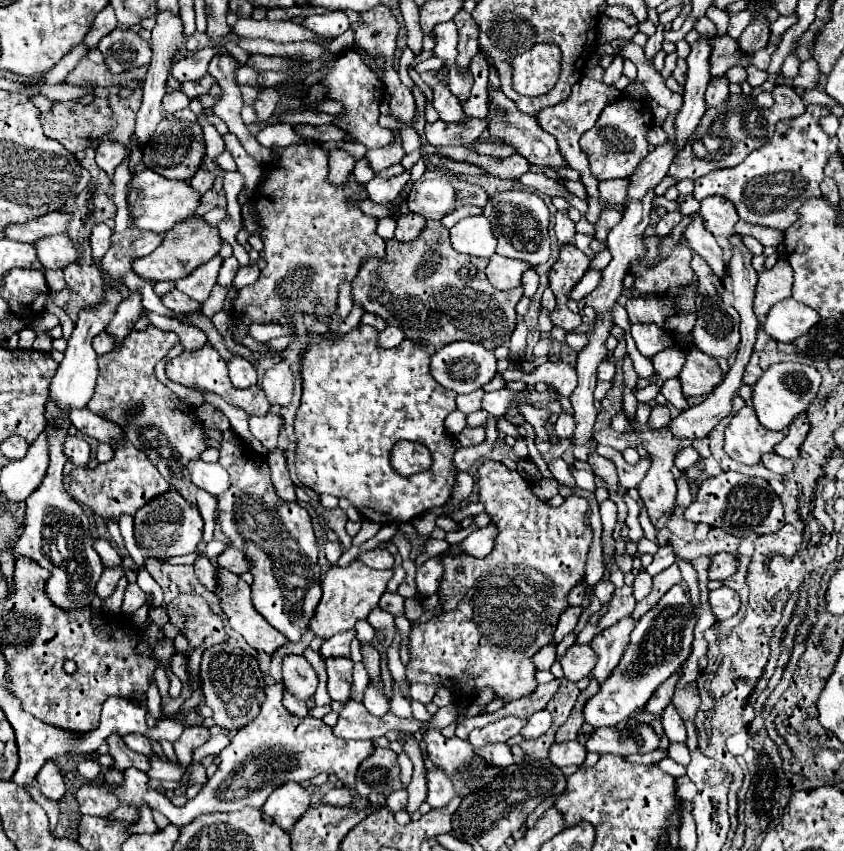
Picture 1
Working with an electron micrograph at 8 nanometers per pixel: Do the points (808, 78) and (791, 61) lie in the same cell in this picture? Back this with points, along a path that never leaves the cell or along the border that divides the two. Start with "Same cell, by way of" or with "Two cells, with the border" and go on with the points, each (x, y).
Two cells, with the border (781, 72), (786, 79), (793, 80), (799, 74), (801, 63)

